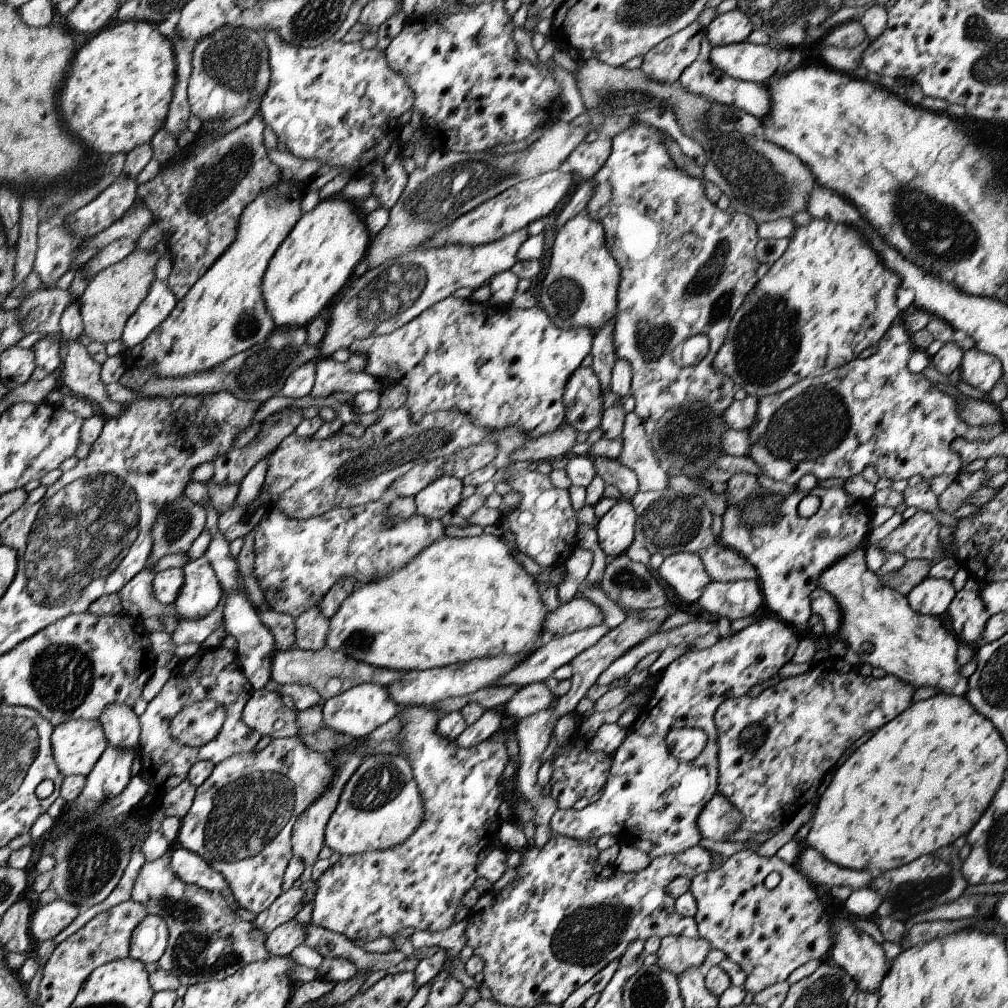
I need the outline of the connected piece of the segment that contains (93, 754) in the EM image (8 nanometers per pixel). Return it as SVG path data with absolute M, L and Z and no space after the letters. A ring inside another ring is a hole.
M72 719L56 726L54 734L52 734L54 760L58 763L59 770L64 776L82 775L87 777L109 745L103 723L96 720Z

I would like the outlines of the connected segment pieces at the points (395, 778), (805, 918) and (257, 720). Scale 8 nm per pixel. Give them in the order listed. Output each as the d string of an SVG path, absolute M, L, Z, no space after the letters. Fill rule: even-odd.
M372 754L344 786L339 806L327 824L326 844L346 856L386 850L406 842L422 824L422 816L422 794L408 760L392 754Z
M741 850L736 852L732 856L729 856L723 861L723 865L717 869L710 869L708 872L702 872L698 874L691 880L689 891L694 895L694 898L697 902L697 911L694 914L696 919L696 924L698 925L698 934L700 938L708 940L711 946L721 950L726 954L732 962L735 962L746 974L746 982L743 986L746 988L746 993L758 994L768 986L773 987L778 983L783 983L794 970L799 966L806 964L812 960L819 960L832 948L832 917L828 915L824 909L823 904L820 902L817 896L816 888L813 887L813 884L808 881L808 878L805 878L803 874L793 867L791 864L780 860L776 855L771 857L760 856L758 853L752 852L752 850ZM770 872L778 872L780 874L781 880L780 883L773 889L768 889L764 885L764 879Z
M266 689L254 691L243 708L243 721L262 736L273 739L298 737L296 718L298 712L288 710L277 692ZM278 720L282 720L280 730L274 728Z

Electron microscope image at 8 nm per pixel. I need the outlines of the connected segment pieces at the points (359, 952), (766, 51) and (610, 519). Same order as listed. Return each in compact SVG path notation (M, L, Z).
M309 897L302 910L294 916L294 920L300 922L300 926L306 928L304 944L314 948L323 958L344 958L344 960L350 960L352 964L355 964L357 970L366 970L369 973L376 971L380 966L396 965L408 958L409 948L399 951L394 950L392 953L382 953L378 956L377 953L366 952L364 948L357 946L344 934L338 934L322 928L322 926L312 924L312 903L312 899Z
M747 40L711 47L710 62L732 78L756 83L767 83L780 64L776 48Z
M617 500L598 520L595 528L599 546L608 559L626 553L633 545L636 518L636 510L631 502Z

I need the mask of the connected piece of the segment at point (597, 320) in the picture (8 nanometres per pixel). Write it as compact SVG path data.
M581 212L568 220L554 238L550 266L540 292L541 306L556 328L589 328L596 336L617 312L620 268L606 248L604 229L596 220Z

